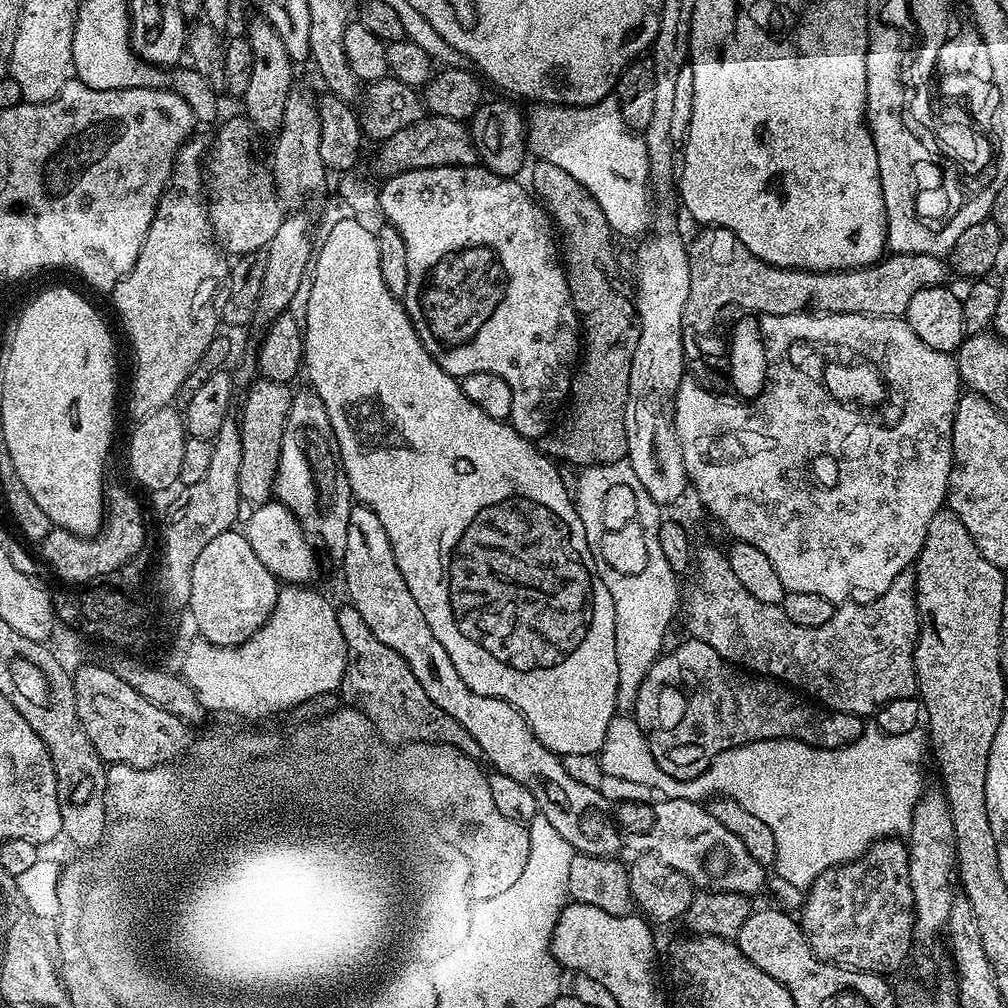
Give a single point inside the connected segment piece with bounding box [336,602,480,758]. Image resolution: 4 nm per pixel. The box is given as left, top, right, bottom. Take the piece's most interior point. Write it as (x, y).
(377, 682)

